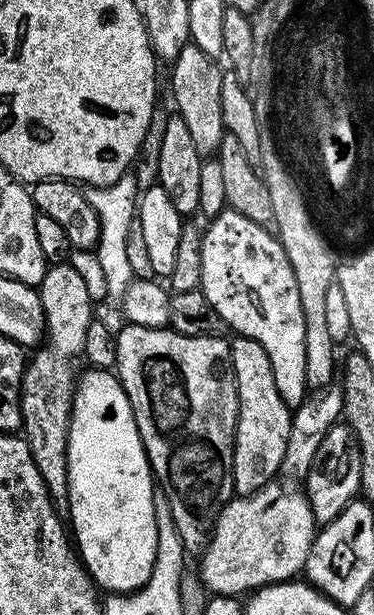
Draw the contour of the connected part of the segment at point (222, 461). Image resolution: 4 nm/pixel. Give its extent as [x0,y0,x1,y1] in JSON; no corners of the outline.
[115,323,239,554]

